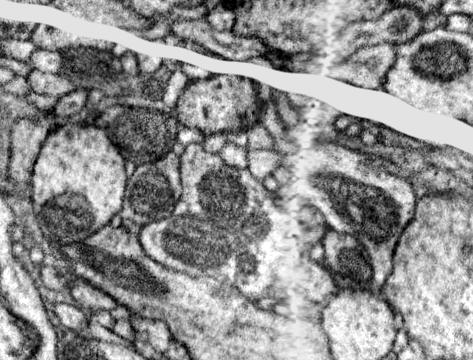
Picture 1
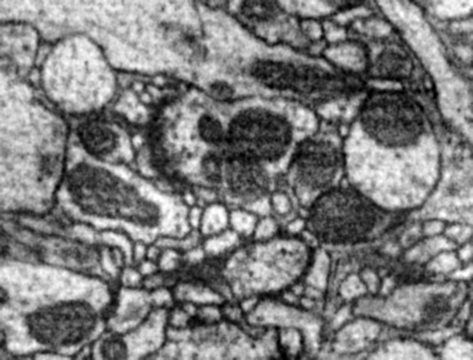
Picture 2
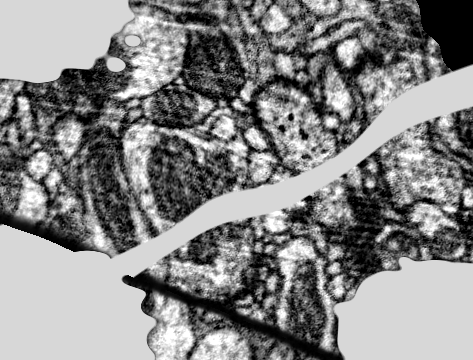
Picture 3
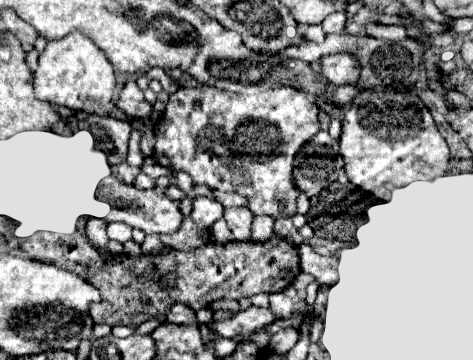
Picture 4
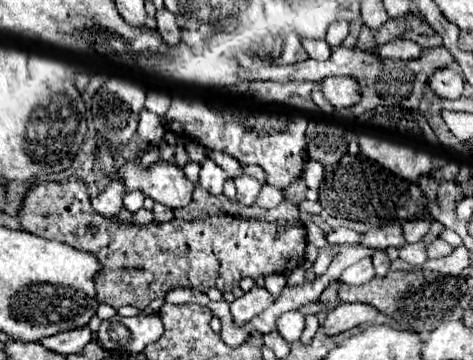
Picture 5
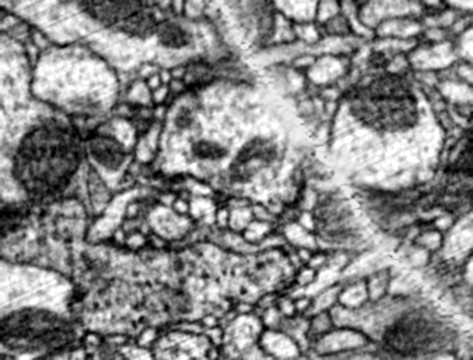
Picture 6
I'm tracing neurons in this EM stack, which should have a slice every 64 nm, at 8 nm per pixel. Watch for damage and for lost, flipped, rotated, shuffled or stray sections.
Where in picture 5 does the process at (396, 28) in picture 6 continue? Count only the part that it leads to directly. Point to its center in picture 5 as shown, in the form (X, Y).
(400, 49)

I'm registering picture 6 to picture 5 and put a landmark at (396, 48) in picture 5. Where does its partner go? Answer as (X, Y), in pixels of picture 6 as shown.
(385, 26)

